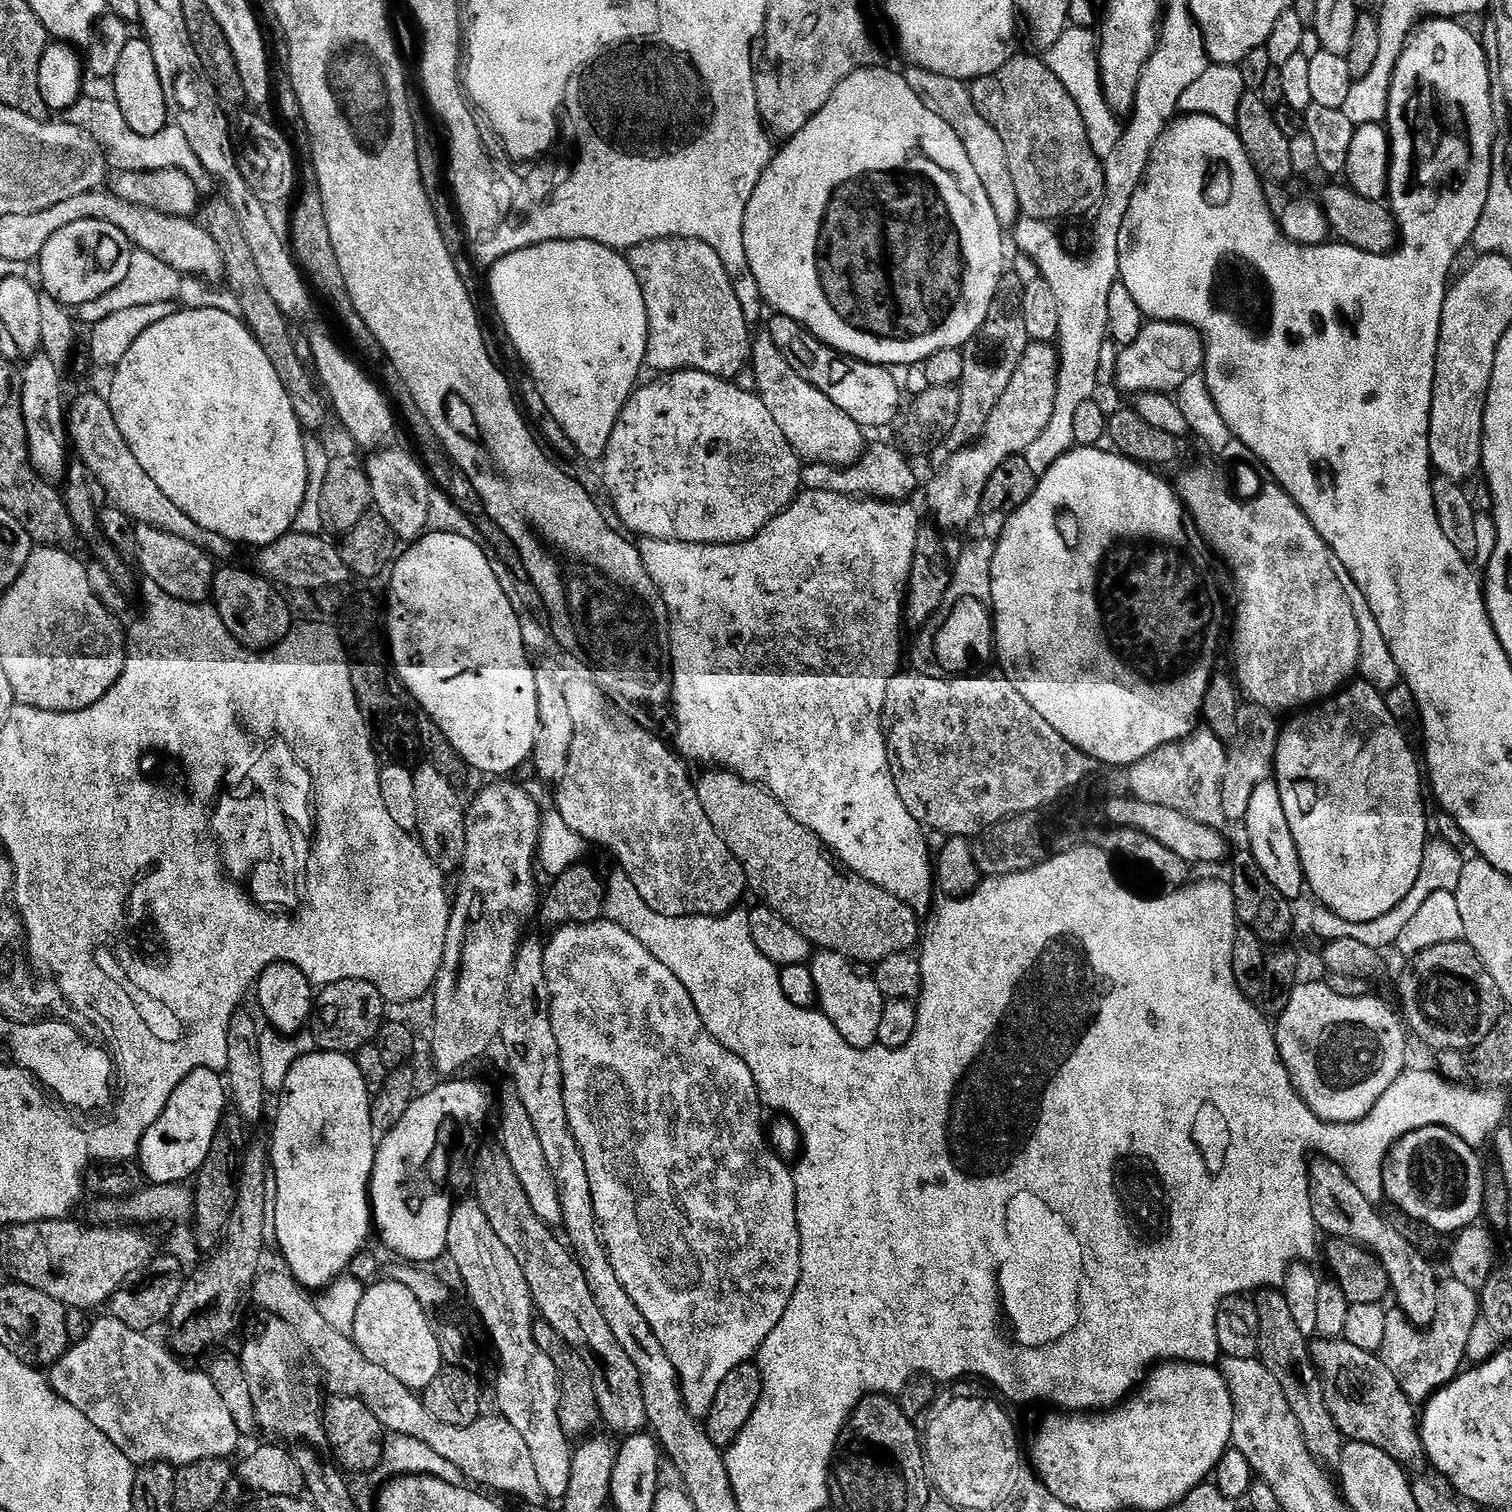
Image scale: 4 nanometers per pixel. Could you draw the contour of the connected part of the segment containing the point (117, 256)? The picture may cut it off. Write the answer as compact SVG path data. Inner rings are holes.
M83 220L58 230L42 250L38 261L40 276L44 279L43 291L53 296L60 304L77 306L94 302L112 290L129 273L130 258L134 246L110 222Z

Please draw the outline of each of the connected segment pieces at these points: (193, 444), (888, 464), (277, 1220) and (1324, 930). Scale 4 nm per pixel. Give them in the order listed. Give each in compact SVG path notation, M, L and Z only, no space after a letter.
M184 308L176 314L171 314L170 318L150 326L130 346L126 356L115 366L111 374L113 374L112 385L109 386L108 392L106 391L106 399L114 414L114 422L118 422L118 430L122 430L122 438L126 438L134 458L138 458L138 466L142 466L142 470L146 470L146 474L154 478L158 490L162 490L162 494L166 494L166 498L170 498L170 502L174 502L174 506L182 510L182 514L198 522L202 530L210 530L233 545L263 546L293 531L295 519L302 510L302 500L306 495L307 470L303 449L306 432L294 414L292 399L282 386L282 378L278 378L278 370L270 366L270 358L266 358L266 350L258 346L258 342L252 337L252 332L243 319L231 317L221 310Z
M888 448L885 452L865 451L856 464L849 466L805 463L800 469L800 483L810 492L833 492L839 496L875 498L885 502L907 501L916 492L916 472L908 465L909 457L896 448Z
M314 1051L309 1056L300 1057L286 1076L282 1095L279 1097L280 1109L276 1112L276 1129L270 1139L270 1172L274 1177L274 1207L270 1212L270 1228L276 1231L276 1244L284 1261L290 1266L296 1281L305 1290L322 1290L337 1279L347 1269L352 1258L365 1251L368 1235L373 1235L374 1221L370 1203L370 1185L372 1171L376 1161L378 1137L372 1130L372 1096L366 1090L366 1082L362 1082L362 1070L358 1070L355 1059L347 1052Z
M1436 838L1429 839L1424 846L1422 870L1418 870L1418 882L1414 882L1414 890L1410 890L1410 894L1406 894L1406 898L1402 898L1402 902L1398 902L1398 906L1394 906L1394 910L1390 910L1390 914L1382 914L1382 918L1374 918L1370 922L1346 922L1335 916L1329 908L1320 906L1317 907L1316 912L1316 932L1324 942L1338 938L1354 938L1354 942L1362 942L1377 950L1391 949L1396 943L1398 934L1402 934L1406 922L1410 922L1410 918L1414 918L1414 914L1418 914L1422 902L1426 902L1426 898L1430 898L1430 894L1438 894L1438 890L1456 891L1458 878L1462 878L1464 862L1465 857L1459 856L1446 841L1436 840Z

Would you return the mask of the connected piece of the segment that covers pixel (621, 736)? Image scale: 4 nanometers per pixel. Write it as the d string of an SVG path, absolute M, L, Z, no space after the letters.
M583 678L584 680L568 680L562 684L562 691L566 698L566 707L570 709L570 723L574 725L574 740L570 742L570 758L566 762L566 770L563 776L559 777L556 788L556 800L554 807L562 814L562 822L570 826L589 845L597 844L605 848L614 859L617 860L619 871L625 872L634 882L638 894L642 894L642 902L650 906L658 914L666 914L666 918L686 918L687 916L724 916L737 907L736 904L743 898L748 888L748 879L744 877L744 867L738 862L736 855L726 846L726 842L714 830L710 818L706 818L706 810L702 810L700 799L696 793L696 786L693 777L688 777L684 769L685 761L671 747L667 748L658 737L652 732L647 732L640 724L635 724L628 716L623 716L617 705L596 685L595 680Z

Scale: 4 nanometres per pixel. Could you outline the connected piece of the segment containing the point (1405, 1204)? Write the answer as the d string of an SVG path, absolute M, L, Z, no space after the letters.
M1435 1124L1414 1130L1393 1146L1385 1163L1385 1197L1410 1218L1435 1232L1460 1233L1475 1225L1485 1211L1486 1173L1480 1165L1480 1155L1449 1128Z

